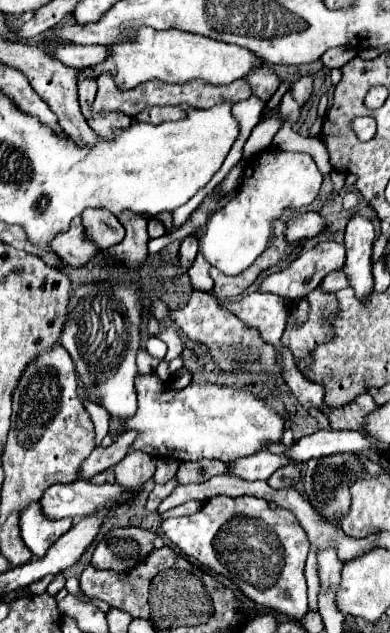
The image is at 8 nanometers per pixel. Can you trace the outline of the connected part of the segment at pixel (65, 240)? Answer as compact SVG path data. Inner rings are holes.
M76 216L72 220L70 230L66 234L60 234L52 242L52 248L70 268L84 268L92 258L96 258L102 252L84 234L84 226L82 226L80 216Z

